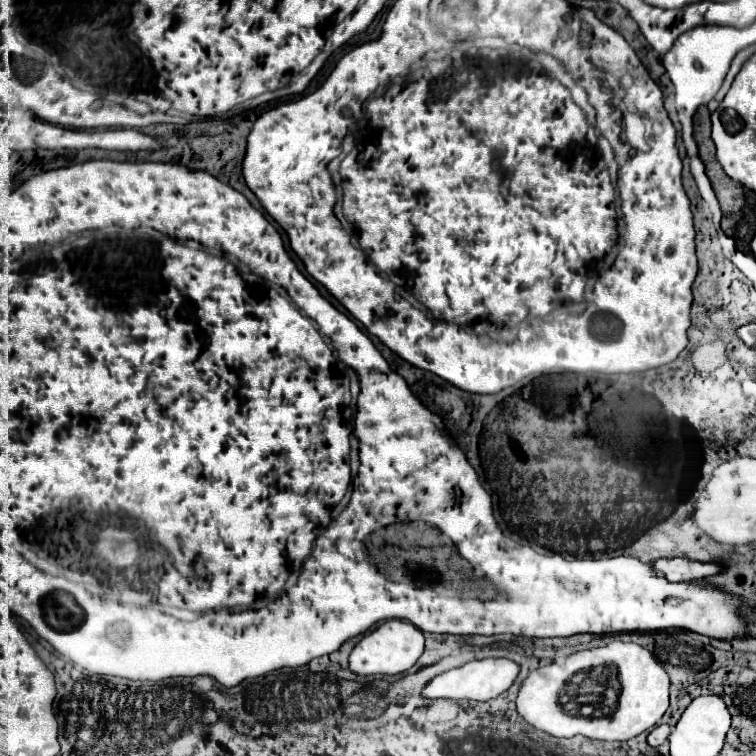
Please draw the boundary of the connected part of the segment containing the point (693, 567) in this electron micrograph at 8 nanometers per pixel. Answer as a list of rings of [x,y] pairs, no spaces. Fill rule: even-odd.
[[[656,559],[652,561],[652,567],[672,583],[698,581],[722,571],[722,567],[716,563],[700,563],[690,559]]]

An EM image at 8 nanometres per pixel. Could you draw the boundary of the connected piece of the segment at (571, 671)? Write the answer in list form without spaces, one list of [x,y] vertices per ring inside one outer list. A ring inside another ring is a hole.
[[[612,641],[598,649],[578,651],[566,657],[564,663],[552,663],[532,671],[530,677],[520,687],[520,693],[516,697],[516,707],[518,707],[518,713],[532,727],[544,733],[550,733],[554,737],[584,735],[584,737],[600,739],[600,741],[628,741],[640,733],[650,733],[658,725],[658,721],[662,719],[662,715],[666,713],[670,705],[668,689],[670,689],[668,673],[662,669],[662,665],[654,659],[654,655],[648,649],[636,643]],[[584,671],[588,673],[588,677],[584,679],[582,685],[574,687],[572,691],[572,677]]]

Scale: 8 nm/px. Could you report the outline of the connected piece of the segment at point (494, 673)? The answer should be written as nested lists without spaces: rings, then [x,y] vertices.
[[[480,659],[480,661],[470,661],[462,667],[450,669],[446,673],[436,675],[422,691],[424,697],[428,699],[472,699],[472,701],[488,701],[488,699],[496,699],[502,693],[506,693],[514,681],[518,679],[520,667],[510,661],[510,659]]]

